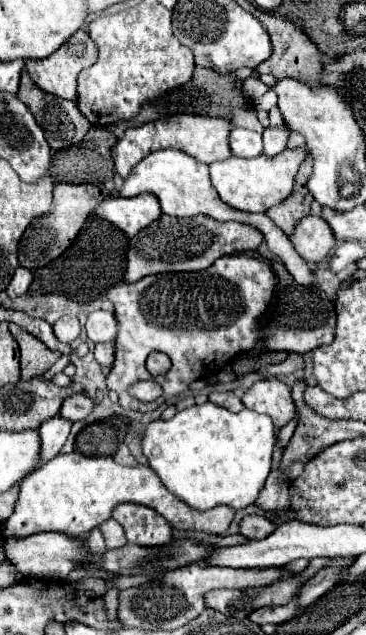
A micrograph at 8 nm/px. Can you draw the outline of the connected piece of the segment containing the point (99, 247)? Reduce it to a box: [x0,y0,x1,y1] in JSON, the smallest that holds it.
[29,217,127,301]

